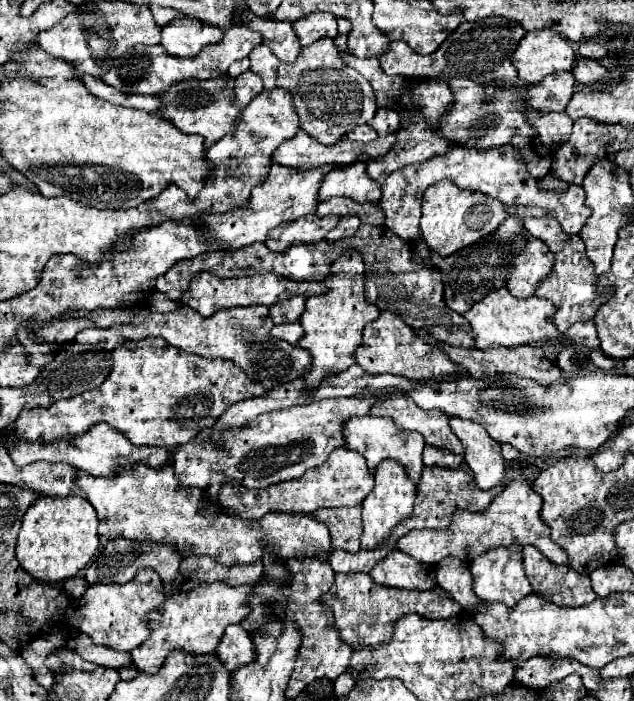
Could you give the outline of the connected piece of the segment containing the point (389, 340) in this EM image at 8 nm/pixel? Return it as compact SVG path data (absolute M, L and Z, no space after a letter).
M382 311L376 321L364 327L364 341L356 349L356 363L366 373L402 375L410 381L430 381L456 375L456 365L440 349L432 349L432 345L416 337L398 315L388 311Z

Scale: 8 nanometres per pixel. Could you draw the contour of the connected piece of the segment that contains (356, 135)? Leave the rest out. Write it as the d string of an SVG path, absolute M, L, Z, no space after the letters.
M360 125L360 127L352 129L352 133L346 135L346 139L350 139L350 141L362 141L362 143L374 141L376 137L378 137L378 133L370 125Z

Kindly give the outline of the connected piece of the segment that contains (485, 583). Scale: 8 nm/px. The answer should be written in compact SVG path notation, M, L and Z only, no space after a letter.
M518 545L496 547L482 553L470 563L470 573L474 577L474 593L486 603L506 603L508 607L512 607L532 593L532 587L522 565L522 547Z

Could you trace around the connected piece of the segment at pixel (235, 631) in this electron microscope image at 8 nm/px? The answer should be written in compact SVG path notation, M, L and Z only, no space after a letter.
M228 625L224 637L220 639L216 655L224 661L228 671L250 663L254 659L254 645L248 631L244 631L242 625Z

